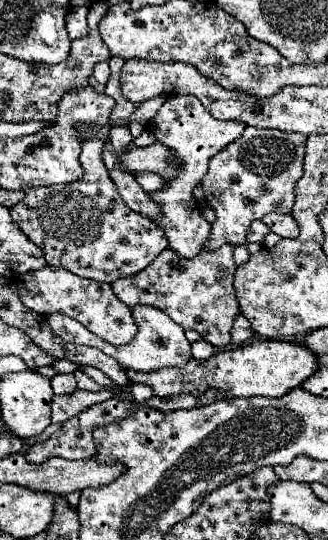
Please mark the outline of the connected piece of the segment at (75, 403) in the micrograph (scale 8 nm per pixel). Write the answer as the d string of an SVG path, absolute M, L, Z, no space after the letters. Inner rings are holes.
M75 390L73 394L67 396L55 396L51 402L51 410L53 410L53 422L67 422L69 418L77 416L79 412L101 404L109 398L113 398L117 392L115 390L101 390L101 392L83 392L83 390Z

